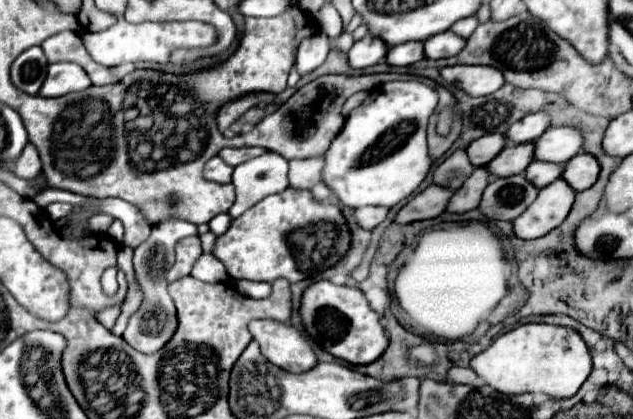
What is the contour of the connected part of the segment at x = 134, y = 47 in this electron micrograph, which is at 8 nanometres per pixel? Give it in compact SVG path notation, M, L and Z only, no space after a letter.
M119 20L115 26L103 32L81 34L83 44L93 60L103 66L119 66L123 62L167 62L171 50L175 48L197 48L215 42L217 34L209 24L127 24Z

